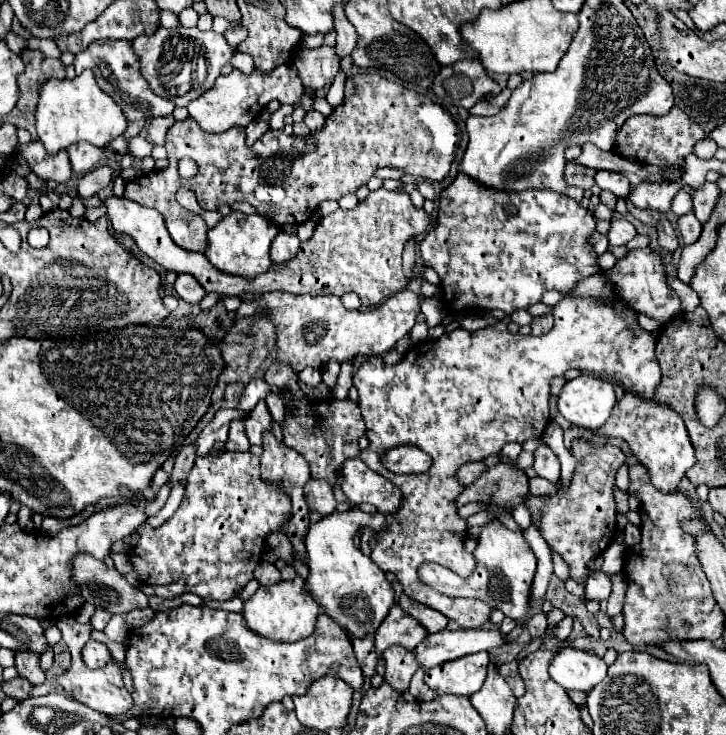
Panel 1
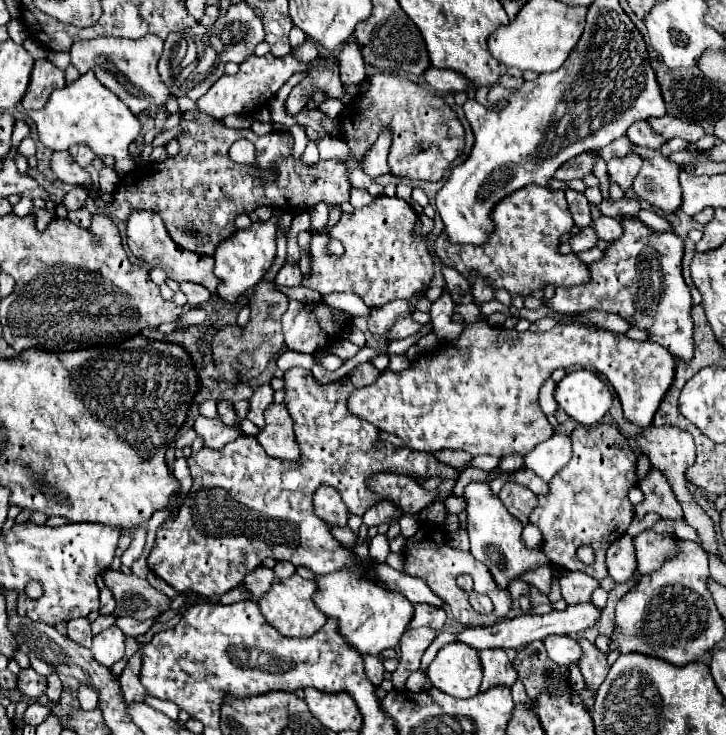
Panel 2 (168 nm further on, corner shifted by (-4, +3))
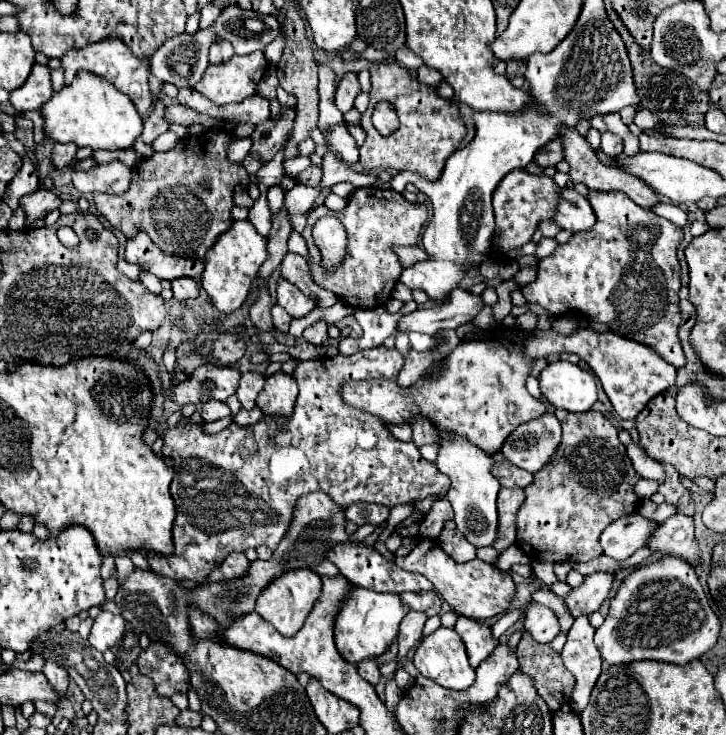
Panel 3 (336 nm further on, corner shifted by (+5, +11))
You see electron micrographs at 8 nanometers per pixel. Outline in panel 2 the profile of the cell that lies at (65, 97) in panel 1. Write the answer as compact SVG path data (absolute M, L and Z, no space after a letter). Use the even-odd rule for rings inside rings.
M88 72L76 82L54 90L48 104L42 110L28 112L28 116L38 128L40 142L50 150L68 150L72 144L86 144L96 156L114 156L118 172L126 174L134 168L134 162L128 156L128 146L140 136L140 120L114 92L106 90L96 80L94 72Z

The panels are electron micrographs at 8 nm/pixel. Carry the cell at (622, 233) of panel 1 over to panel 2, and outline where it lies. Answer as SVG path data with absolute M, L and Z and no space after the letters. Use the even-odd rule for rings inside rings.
M600 216L598 220L592 220L590 226L594 228L594 232L600 240L616 240L622 234L620 220L610 218L610 216Z

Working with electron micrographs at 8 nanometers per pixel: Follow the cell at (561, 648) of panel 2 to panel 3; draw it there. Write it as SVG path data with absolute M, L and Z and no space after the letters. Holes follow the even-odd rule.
M531 602L525 614L525 630L539 640L541 644L551 644L551 640L559 634L559 622L553 610Z

